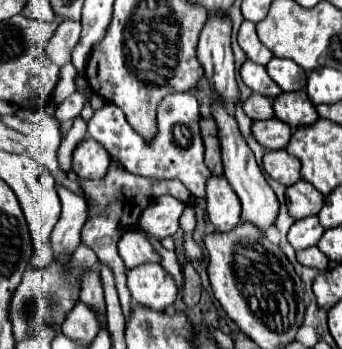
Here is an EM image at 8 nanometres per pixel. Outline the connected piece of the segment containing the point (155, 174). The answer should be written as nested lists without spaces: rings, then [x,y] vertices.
[[[175,92],[163,98],[157,110],[157,136],[147,146],[131,124],[125,120],[125,114],[115,104],[107,104],[105,108],[97,110],[89,120],[87,132],[91,138],[101,142],[105,150],[117,158],[123,168],[131,174],[139,174],[145,178],[175,178],[181,180],[183,186],[199,200],[205,198],[205,184],[211,178],[209,168],[203,164],[203,140],[199,132],[199,104],[191,92]]]

